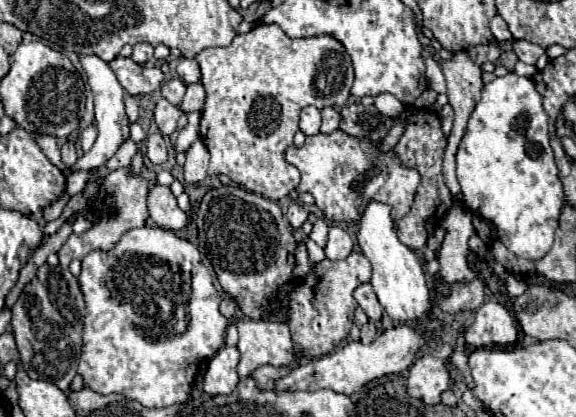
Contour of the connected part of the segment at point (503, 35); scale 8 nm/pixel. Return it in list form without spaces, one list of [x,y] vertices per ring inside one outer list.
[[[495,16],[495,18],[491,20],[491,32],[493,32],[493,36],[495,36],[499,42],[509,42],[509,40],[513,40],[513,36],[511,36],[511,32],[509,32],[509,28],[507,28],[507,24],[505,24],[505,20],[503,20],[501,16]]]

